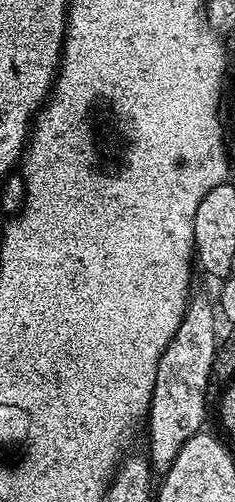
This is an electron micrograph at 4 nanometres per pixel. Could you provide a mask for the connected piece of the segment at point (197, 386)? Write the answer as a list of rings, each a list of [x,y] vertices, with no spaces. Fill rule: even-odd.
[[[194,292],[187,303],[181,326],[158,361],[157,379],[151,393],[147,424],[149,445],[147,458],[152,470],[159,475],[167,472],[181,448],[204,428],[207,411],[207,387],[212,380],[212,365],[219,348],[215,333],[213,301],[203,293]]]

